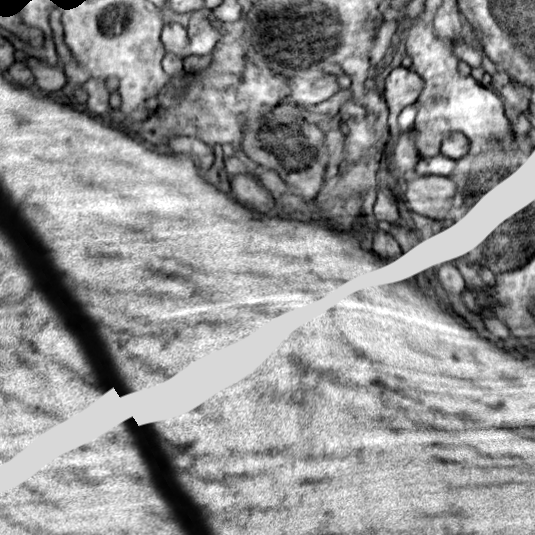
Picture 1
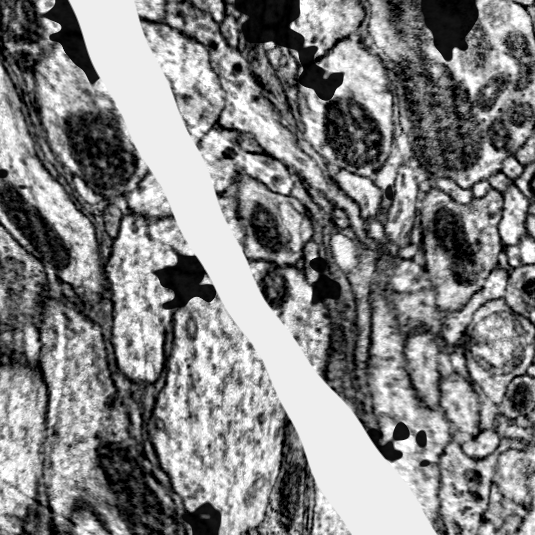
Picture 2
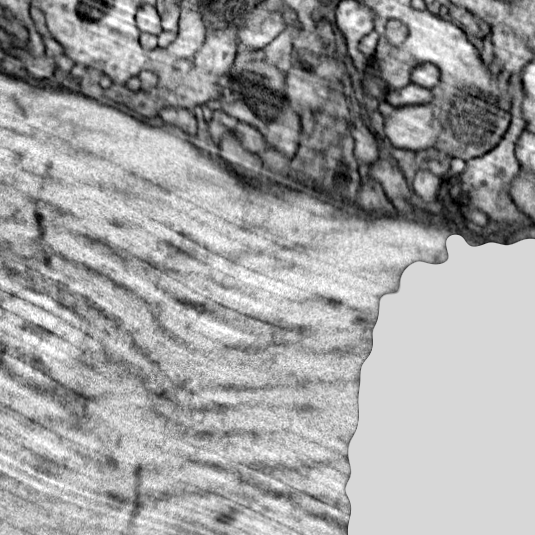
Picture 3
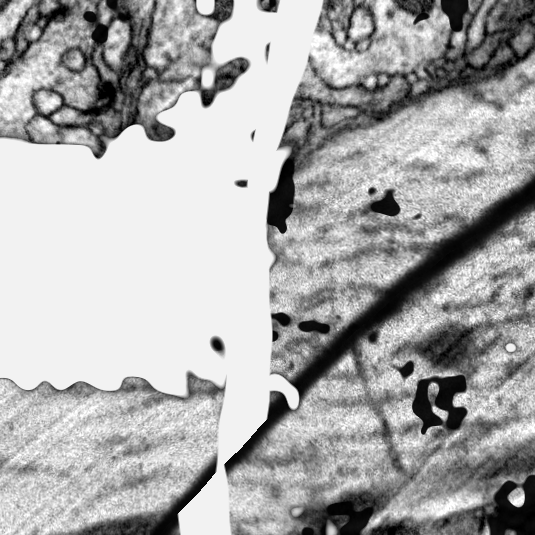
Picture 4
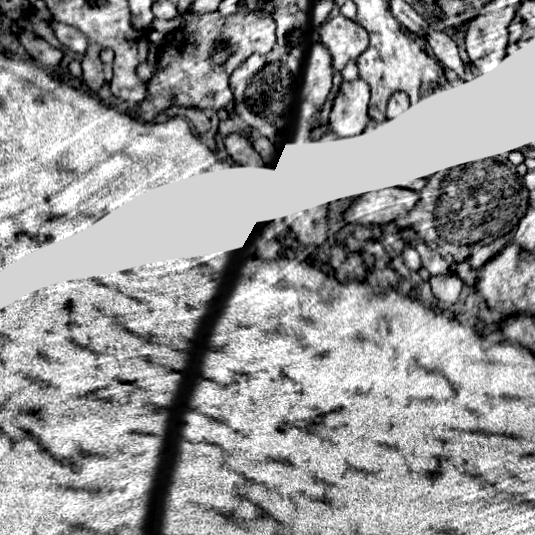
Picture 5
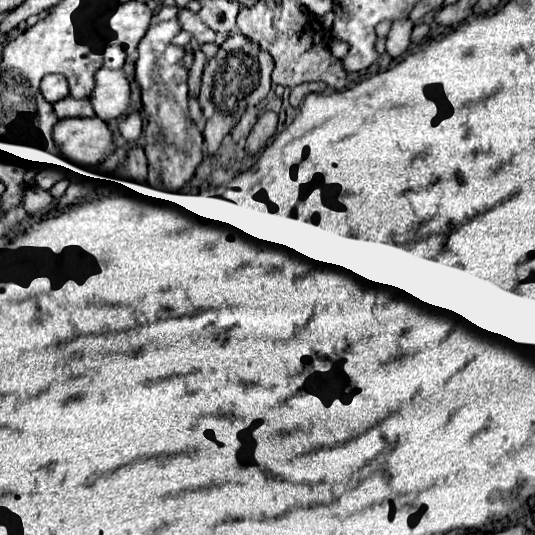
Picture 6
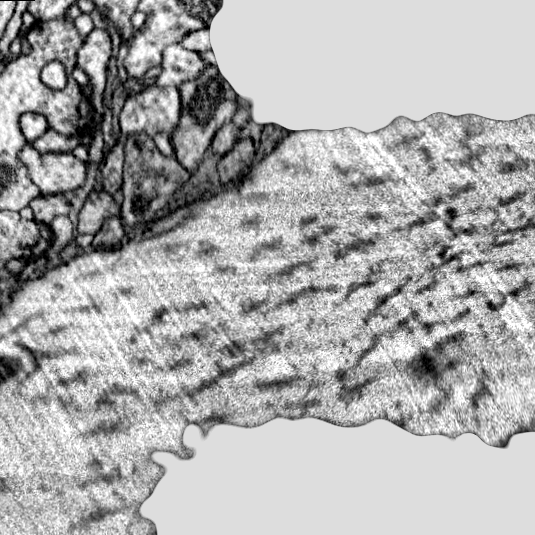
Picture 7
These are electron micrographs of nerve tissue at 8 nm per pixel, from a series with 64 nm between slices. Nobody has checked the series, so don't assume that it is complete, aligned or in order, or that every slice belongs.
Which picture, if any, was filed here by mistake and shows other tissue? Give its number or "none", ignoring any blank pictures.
2

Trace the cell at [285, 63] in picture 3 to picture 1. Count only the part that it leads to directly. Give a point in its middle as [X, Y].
[331, 107]

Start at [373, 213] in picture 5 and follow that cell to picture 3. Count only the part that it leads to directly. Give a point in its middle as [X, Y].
[408, 128]

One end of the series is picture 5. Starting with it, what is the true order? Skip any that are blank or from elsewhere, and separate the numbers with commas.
5, 6, 1, 3, 7, 4

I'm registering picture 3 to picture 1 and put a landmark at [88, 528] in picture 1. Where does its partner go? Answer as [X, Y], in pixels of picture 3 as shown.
[76, 519]

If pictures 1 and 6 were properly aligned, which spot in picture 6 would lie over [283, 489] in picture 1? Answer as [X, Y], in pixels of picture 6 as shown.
[236, 397]

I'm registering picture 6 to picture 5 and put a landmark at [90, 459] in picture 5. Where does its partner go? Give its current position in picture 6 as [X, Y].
[432, 354]

